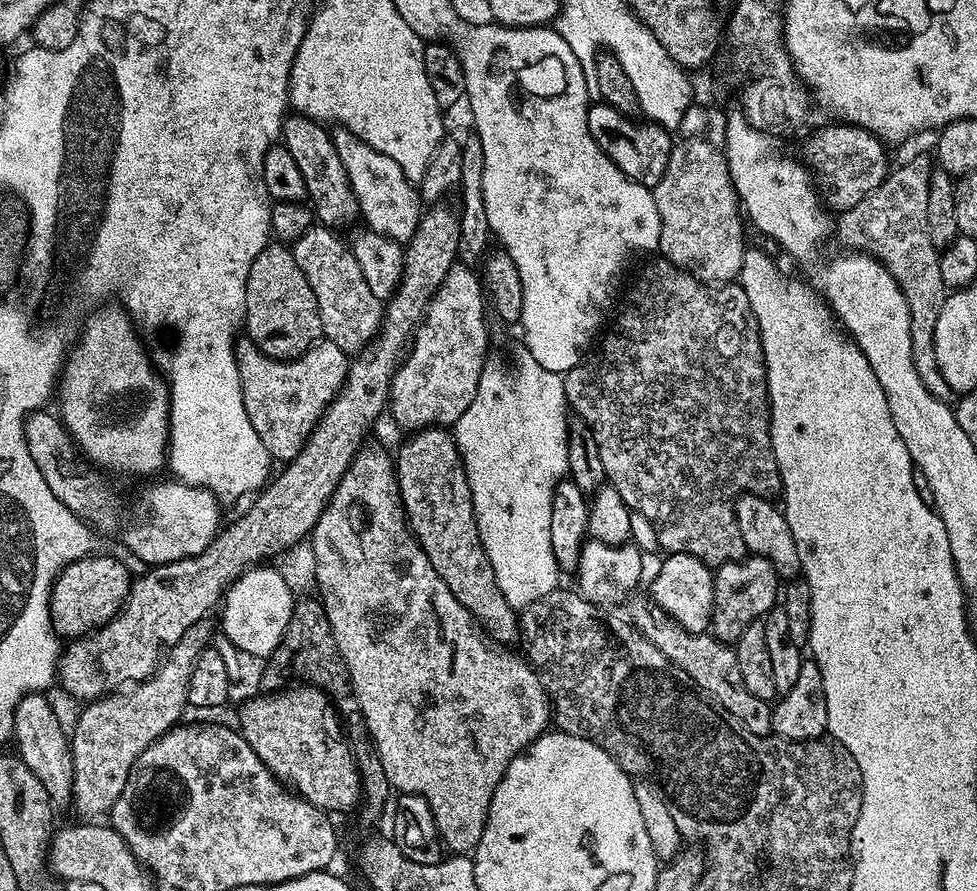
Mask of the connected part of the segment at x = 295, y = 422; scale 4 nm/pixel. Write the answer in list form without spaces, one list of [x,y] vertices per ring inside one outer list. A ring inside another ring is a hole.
[[[321,339],[297,360],[275,360],[257,350],[255,344],[243,343],[236,344],[236,361],[246,414],[250,414],[250,424],[258,430],[269,457],[273,461],[290,461],[304,449],[308,435],[347,380],[349,353],[334,346],[334,342]]]

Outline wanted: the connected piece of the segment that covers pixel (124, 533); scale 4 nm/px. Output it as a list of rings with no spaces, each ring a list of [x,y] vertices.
[[[48,411],[31,413],[25,419],[24,433],[30,458],[34,458],[34,466],[42,470],[42,478],[46,478],[50,494],[54,494],[54,498],[58,498],[66,510],[80,517],[97,533],[105,532],[112,536],[116,532],[117,538],[138,559],[145,560],[148,566],[197,556],[210,546],[222,527],[222,504],[209,488],[190,486],[175,478],[157,479],[145,483],[148,485],[141,490],[137,500],[123,504],[116,497],[115,490],[108,485],[109,477],[95,464],[84,459],[72,441],[72,435],[64,427],[64,421],[55,411]]]

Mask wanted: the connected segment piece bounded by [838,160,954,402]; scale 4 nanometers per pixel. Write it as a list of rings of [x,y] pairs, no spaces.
[[[924,160],[893,167],[885,180],[858,206],[849,208],[838,220],[838,236],[852,250],[873,256],[893,276],[912,311],[912,353],[918,378],[934,398],[948,402],[953,399],[952,387],[938,370],[934,354],[934,326],[944,305],[946,289],[940,269],[940,252],[928,232],[928,181],[930,171]]]

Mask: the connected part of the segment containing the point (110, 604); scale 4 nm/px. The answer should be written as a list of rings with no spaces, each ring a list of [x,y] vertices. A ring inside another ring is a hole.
[[[93,554],[71,560],[52,581],[49,610],[56,635],[60,638],[83,638],[108,624],[124,607],[133,579],[127,566],[112,556]]]

